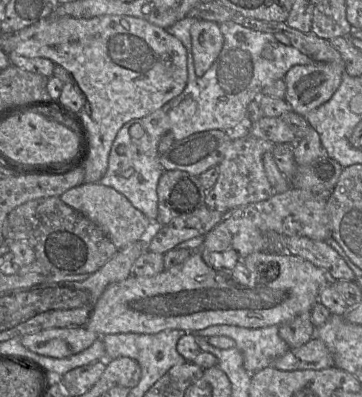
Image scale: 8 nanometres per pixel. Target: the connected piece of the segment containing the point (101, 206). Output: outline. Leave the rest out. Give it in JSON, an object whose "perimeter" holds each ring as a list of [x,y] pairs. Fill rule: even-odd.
{"perimeter":[[[83,183],[68,189],[60,199],[99,226],[118,250],[146,238],[146,230],[151,220],[136,209],[124,195],[111,187],[99,183]]]}

